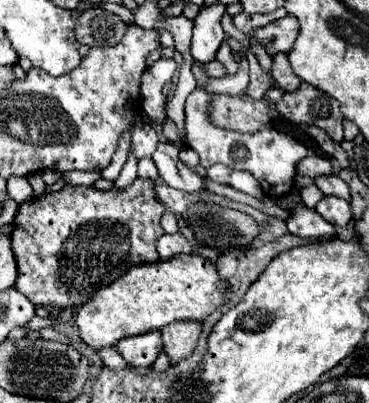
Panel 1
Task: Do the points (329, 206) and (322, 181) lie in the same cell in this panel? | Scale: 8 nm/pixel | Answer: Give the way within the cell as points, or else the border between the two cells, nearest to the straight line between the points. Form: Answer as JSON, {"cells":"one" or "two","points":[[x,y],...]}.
{"cells":"two","points":[[326,195],[344,198],[345,200],[347,200],[347,202],[350,202]]}

